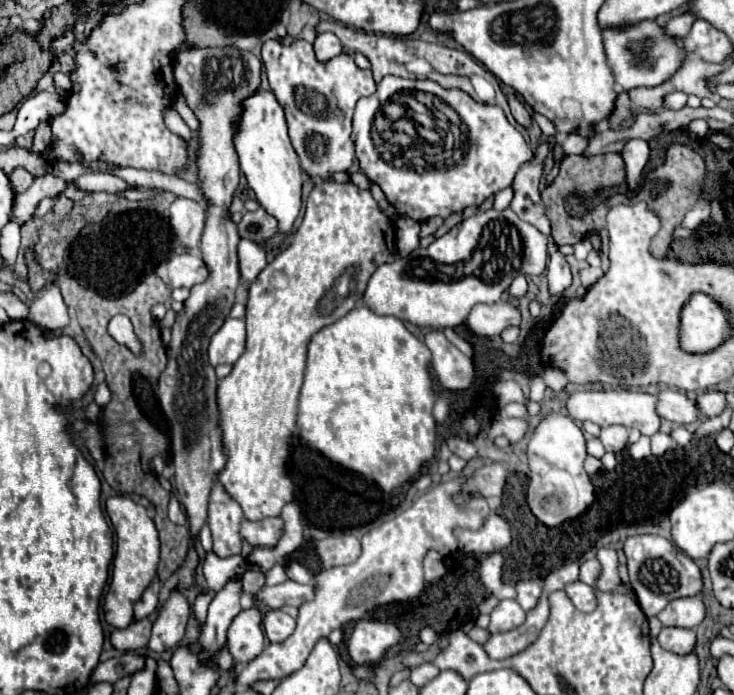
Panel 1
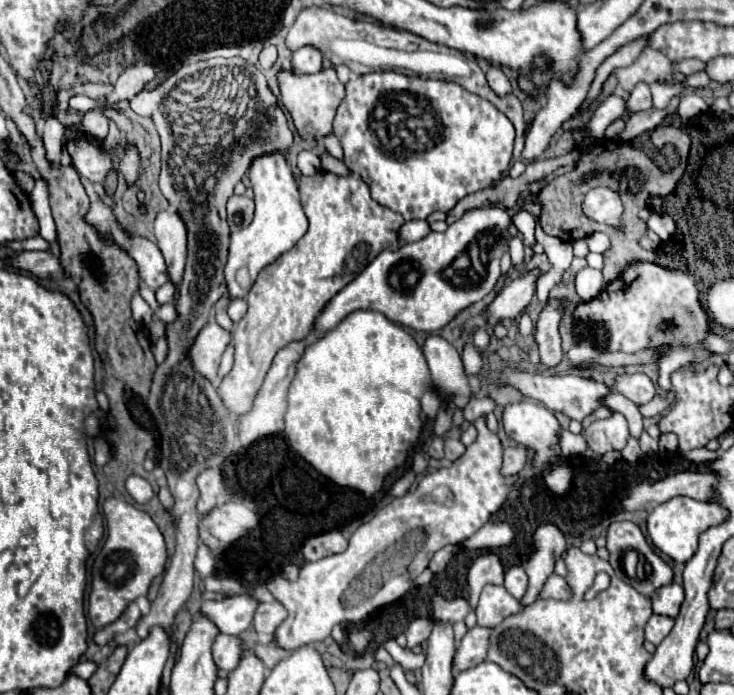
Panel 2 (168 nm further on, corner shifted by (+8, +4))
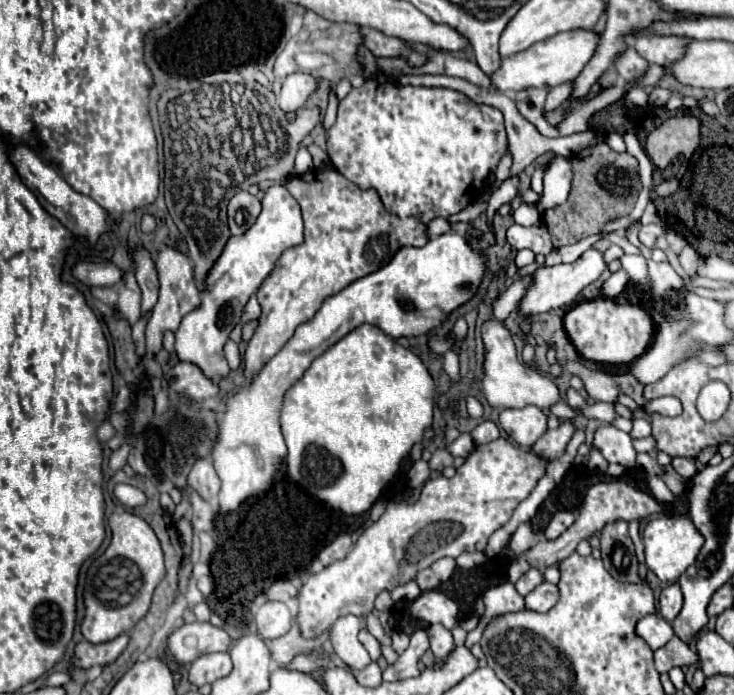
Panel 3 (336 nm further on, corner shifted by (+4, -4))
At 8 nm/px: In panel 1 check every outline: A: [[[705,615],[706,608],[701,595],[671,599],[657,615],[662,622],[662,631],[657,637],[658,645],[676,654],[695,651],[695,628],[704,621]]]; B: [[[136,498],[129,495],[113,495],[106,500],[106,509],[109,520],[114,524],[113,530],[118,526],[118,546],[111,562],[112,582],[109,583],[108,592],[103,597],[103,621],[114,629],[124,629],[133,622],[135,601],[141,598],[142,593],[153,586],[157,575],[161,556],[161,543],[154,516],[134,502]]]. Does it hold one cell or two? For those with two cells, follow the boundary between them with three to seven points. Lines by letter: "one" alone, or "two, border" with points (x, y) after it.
A: two, border (662, 627), (678, 626), (694, 629)
B: one

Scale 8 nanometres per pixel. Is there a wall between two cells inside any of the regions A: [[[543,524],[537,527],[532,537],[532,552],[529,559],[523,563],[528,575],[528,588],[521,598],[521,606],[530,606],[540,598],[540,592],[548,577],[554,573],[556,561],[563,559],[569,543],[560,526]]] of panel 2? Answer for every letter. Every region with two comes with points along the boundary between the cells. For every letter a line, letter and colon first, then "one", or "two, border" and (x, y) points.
A: one

